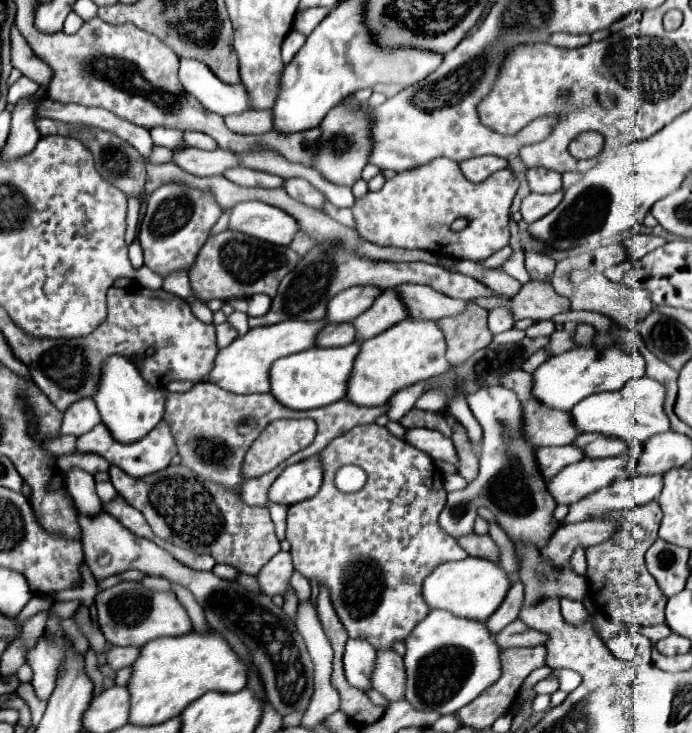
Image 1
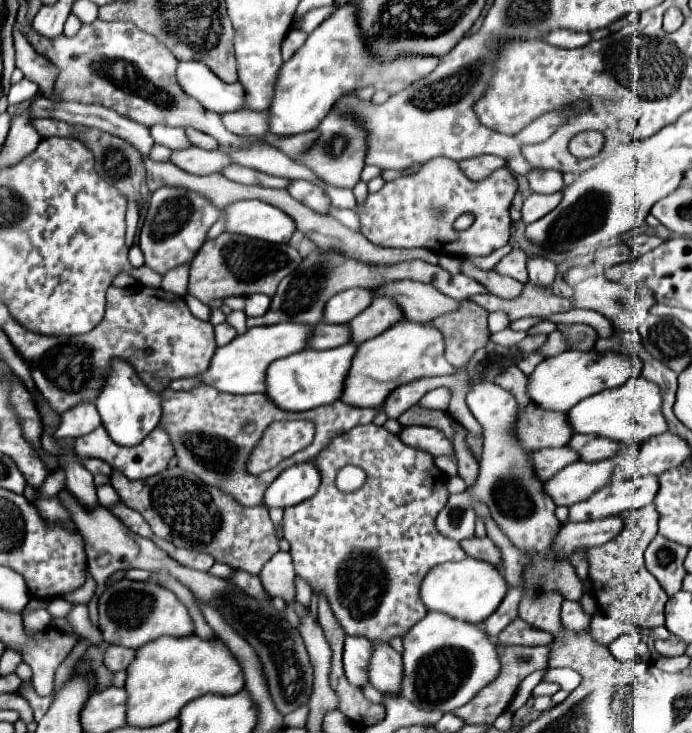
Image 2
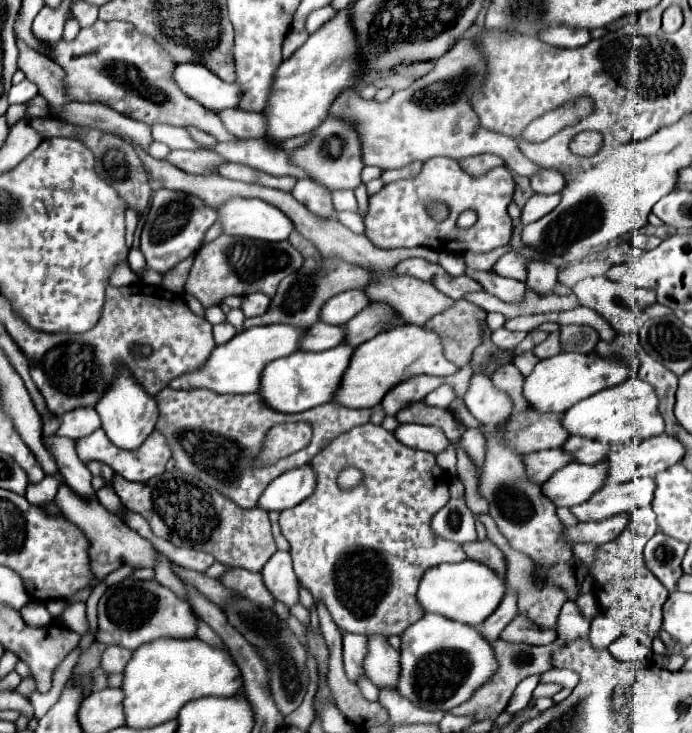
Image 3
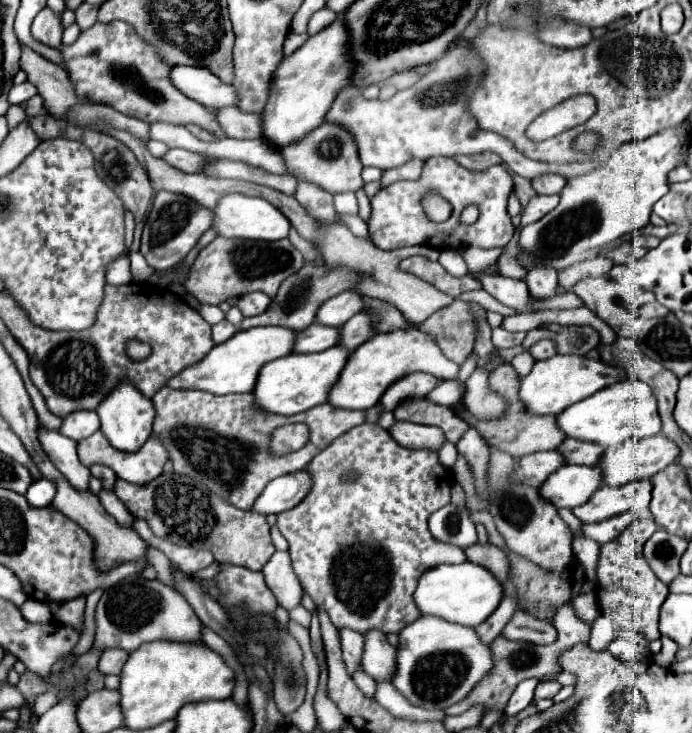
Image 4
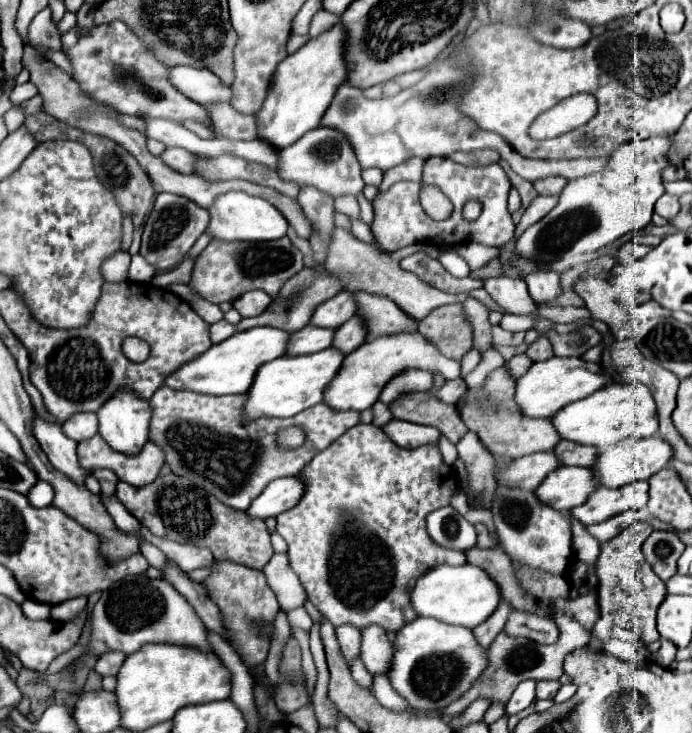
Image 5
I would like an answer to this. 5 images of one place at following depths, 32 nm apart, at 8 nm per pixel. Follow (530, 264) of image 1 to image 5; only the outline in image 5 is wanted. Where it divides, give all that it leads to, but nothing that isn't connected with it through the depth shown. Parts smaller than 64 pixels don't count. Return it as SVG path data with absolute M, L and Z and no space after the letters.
M538 270L528 274L526 278L530 296L534 298L534 302L544 304L544 302L552 302L562 290L560 290L560 278L556 272L552 270Z

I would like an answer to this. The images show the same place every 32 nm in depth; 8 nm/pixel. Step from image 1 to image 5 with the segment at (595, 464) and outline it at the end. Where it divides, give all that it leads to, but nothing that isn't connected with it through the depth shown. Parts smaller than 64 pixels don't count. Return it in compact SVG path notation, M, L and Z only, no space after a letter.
M560 466L546 476L536 488L540 502L556 510L572 510L596 490L596 474L592 468Z

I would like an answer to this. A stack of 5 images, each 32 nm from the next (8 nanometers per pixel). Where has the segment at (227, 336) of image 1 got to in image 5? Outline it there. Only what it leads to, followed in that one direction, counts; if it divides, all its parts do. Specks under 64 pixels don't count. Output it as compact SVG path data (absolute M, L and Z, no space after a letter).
M220 320L220 322L216 322L216 324L210 326L210 338L212 338L214 344L224 342L224 340L230 338L234 332L236 332L236 326L232 326L232 324L226 322L226 320Z

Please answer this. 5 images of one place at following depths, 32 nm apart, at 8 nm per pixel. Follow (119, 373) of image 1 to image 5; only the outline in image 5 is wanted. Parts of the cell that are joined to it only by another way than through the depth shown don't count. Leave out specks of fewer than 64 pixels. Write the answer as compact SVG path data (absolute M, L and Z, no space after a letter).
M120 388L110 400L106 400L96 412L100 420L100 434L104 440L122 454L136 454L148 442L148 424L152 418L152 410L148 400L142 400L132 388Z

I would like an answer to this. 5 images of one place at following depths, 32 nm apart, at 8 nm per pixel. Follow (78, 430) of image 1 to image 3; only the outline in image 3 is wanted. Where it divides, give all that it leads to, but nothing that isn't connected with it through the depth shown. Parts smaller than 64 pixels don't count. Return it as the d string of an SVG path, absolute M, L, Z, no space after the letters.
M92 406L74 408L66 414L62 414L60 420L62 420L62 424L56 434L72 438L72 440L84 438L84 436L92 434L96 428L100 428L100 416Z

